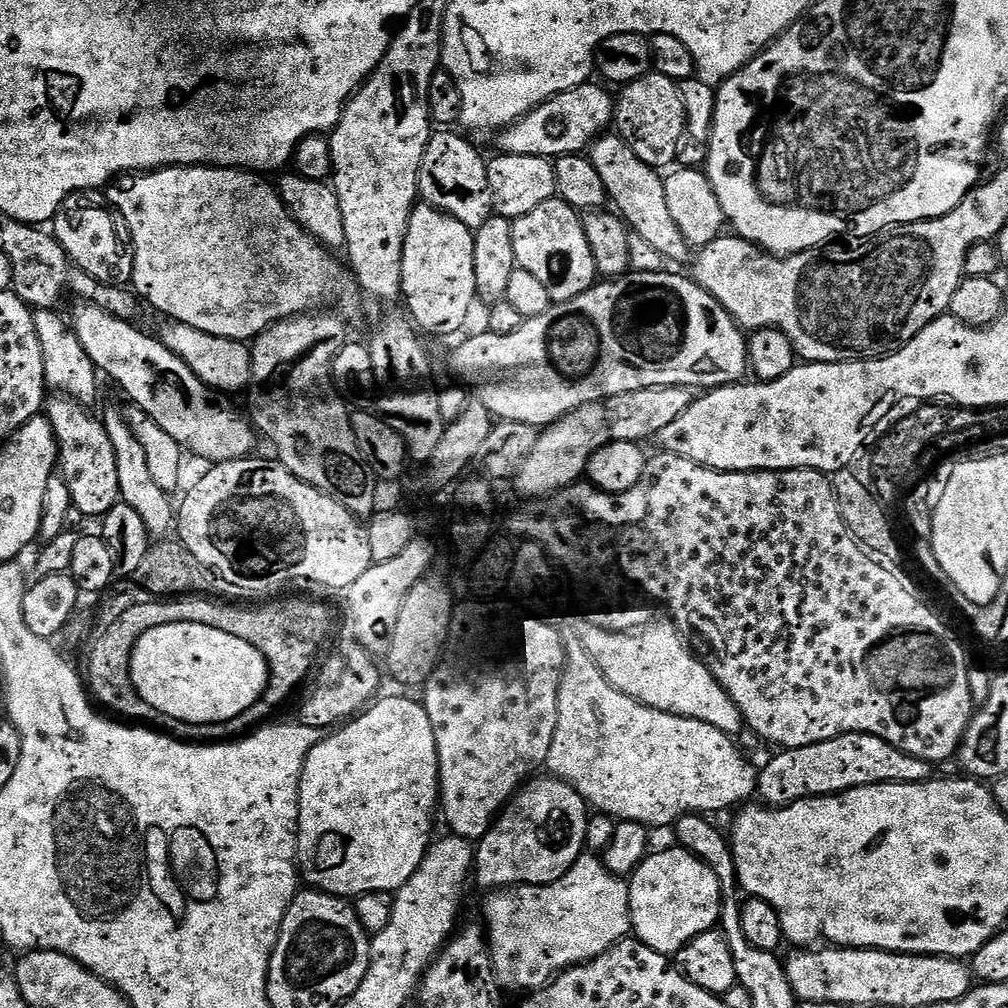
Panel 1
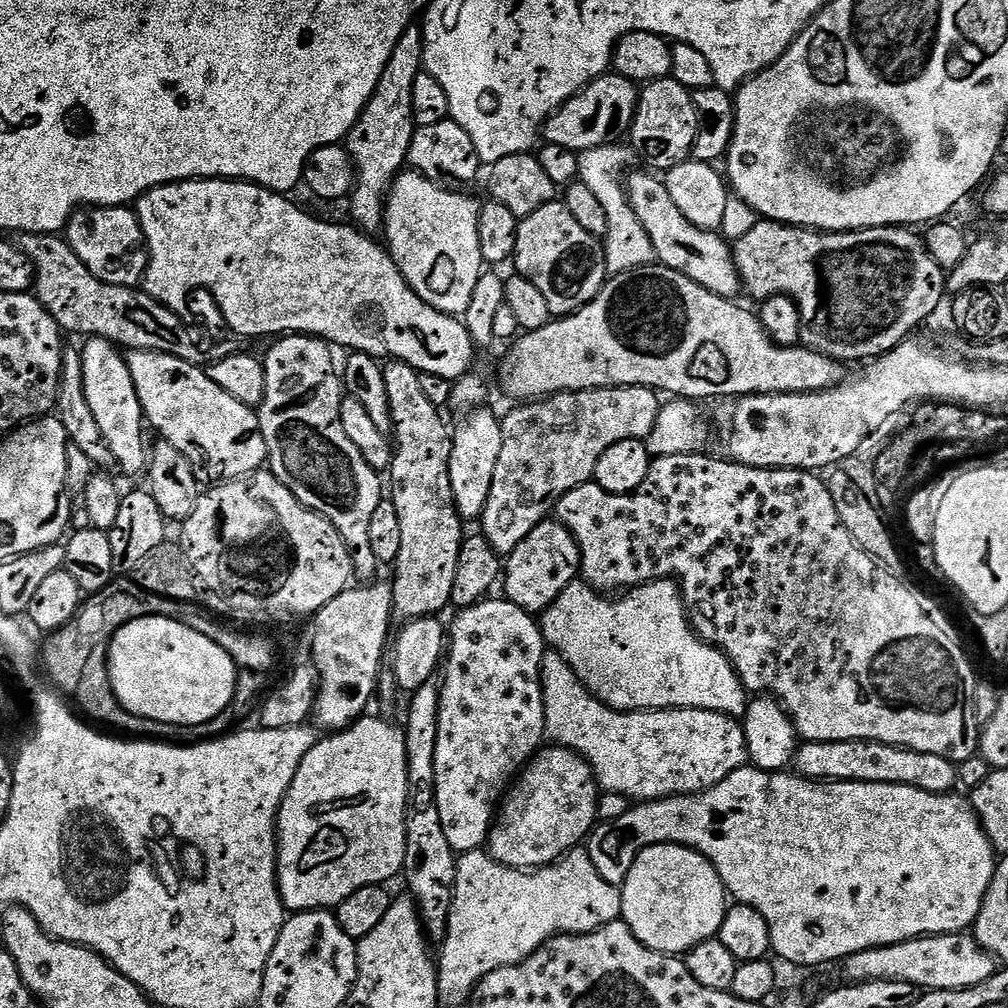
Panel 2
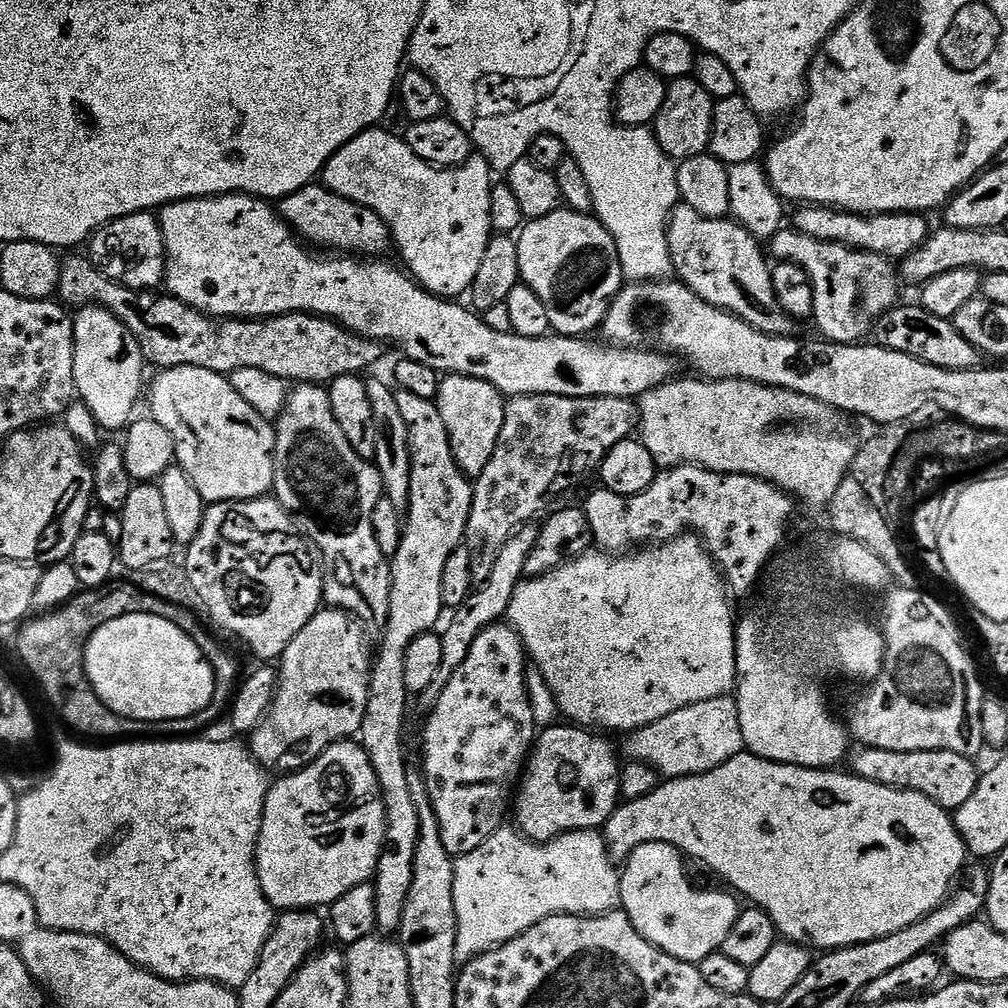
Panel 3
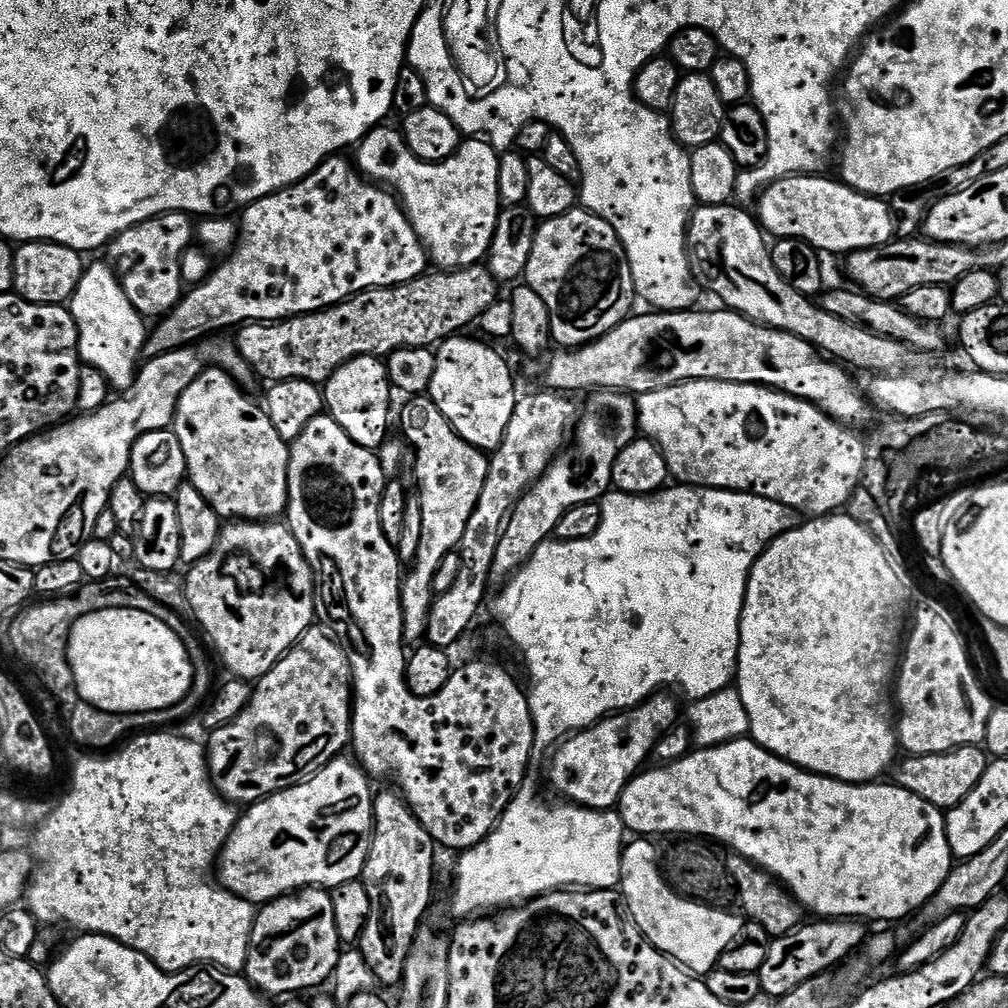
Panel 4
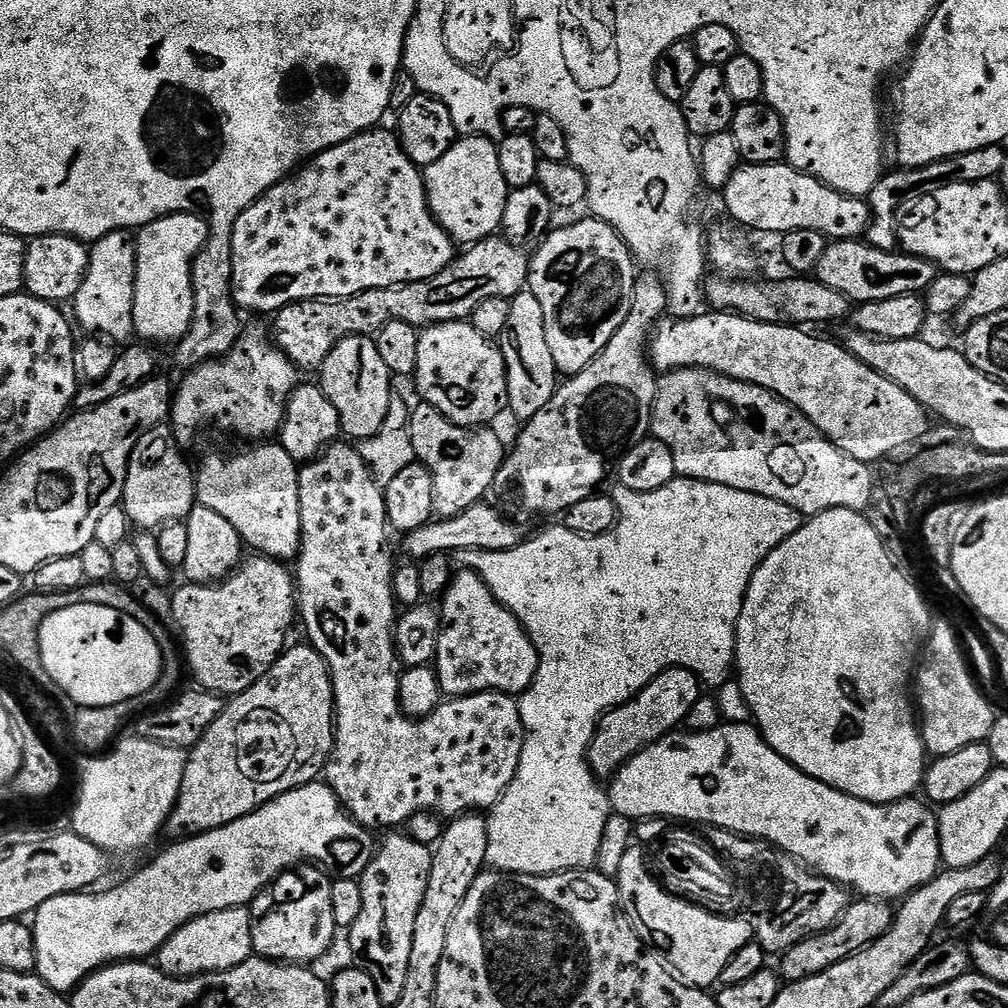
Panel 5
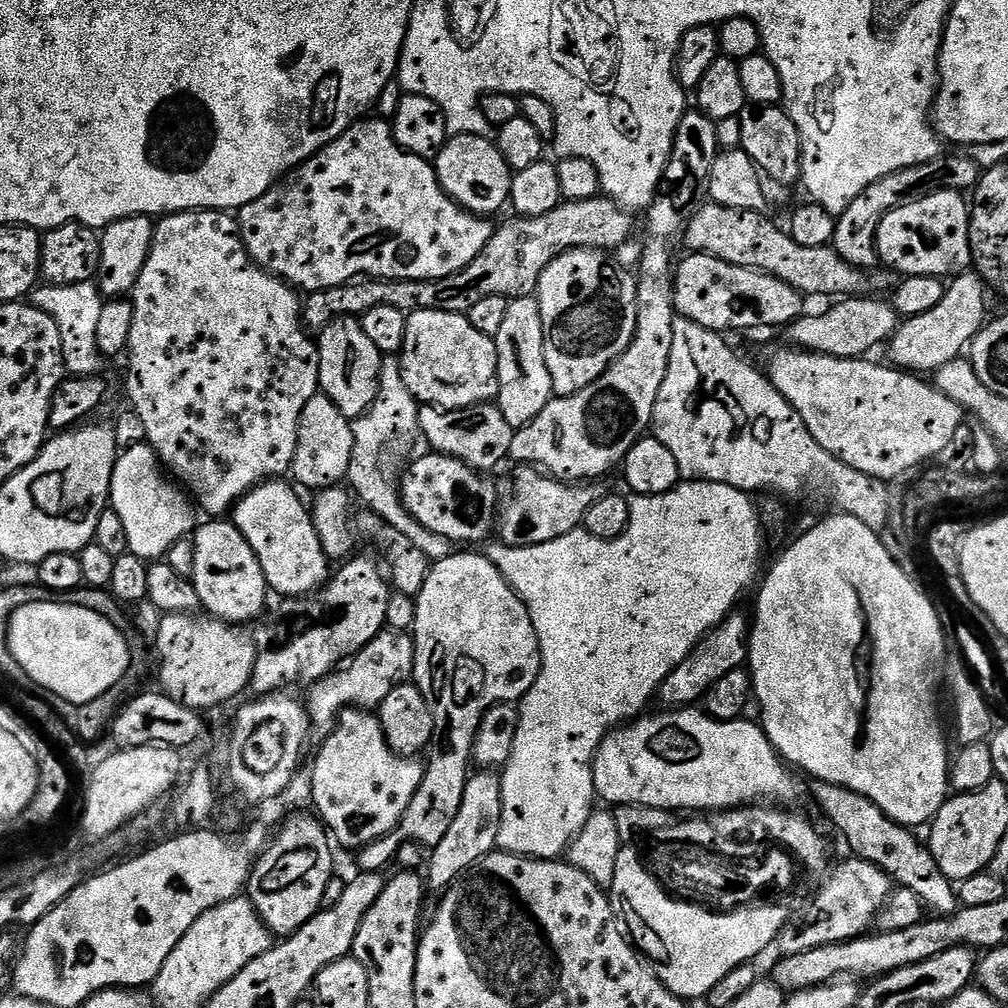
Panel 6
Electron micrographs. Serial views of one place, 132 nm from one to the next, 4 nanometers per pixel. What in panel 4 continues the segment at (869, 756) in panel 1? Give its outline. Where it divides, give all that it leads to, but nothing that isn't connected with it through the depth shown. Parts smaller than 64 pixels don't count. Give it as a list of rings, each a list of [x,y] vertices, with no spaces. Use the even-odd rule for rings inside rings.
[[[974,744],[925,756],[908,754],[895,765],[894,780],[901,788],[910,790],[910,794],[918,794],[918,798],[930,802],[935,808],[947,810],[958,806],[958,802],[962,802],[962,798],[966,798],[966,794],[970,794],[978,782],[982,782],[982,774],[986,774],[989,763],[987,751]]]

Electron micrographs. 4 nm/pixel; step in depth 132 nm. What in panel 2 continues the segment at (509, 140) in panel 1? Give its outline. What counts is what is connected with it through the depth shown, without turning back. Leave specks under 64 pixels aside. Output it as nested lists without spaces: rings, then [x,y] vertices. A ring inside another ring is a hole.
[[[619,74],[598,76],[545,120],[543,143],[566,146],[566,150],[579,154],[623,141],[632,131],[637,99],[638,88],[633,81]]]

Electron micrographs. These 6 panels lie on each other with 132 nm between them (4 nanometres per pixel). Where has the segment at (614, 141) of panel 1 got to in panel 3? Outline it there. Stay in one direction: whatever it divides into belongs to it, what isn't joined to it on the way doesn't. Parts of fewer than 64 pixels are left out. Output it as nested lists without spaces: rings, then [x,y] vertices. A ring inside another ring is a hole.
[[[681,202],[668,221],[668,245],[675,275],[691,292],[767,336],[795,333],[797,321],[774,294],[769,257],[766,252],[764,257],[761,241],[755,240],[741,224],[731,218],[712,220]]]

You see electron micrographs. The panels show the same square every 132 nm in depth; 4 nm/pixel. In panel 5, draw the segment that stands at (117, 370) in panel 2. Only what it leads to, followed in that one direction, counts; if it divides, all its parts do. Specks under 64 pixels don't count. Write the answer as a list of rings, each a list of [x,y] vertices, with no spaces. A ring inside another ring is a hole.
[[[127,231],[111,232],[95,241],[88,253],[86,278],[74,301],[76,318],[81,326],[96,338],[103,338],[116,346],[124,346],[133,339],[134,286],[136,285],[136,242]]]

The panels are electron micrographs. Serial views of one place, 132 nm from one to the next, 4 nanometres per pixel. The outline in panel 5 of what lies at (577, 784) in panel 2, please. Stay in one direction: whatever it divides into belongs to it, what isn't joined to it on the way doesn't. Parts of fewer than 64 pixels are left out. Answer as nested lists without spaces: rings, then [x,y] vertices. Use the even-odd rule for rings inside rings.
[[[667,668],[646,685],[634,699],[612,708],[600,719],[588,747],[588,767],[597,778],[611,778],[624,763],[646,746],[677,731],[694,710],[694,702],[702,695],[702,681],[690,668]],[[701,688],[701,689],[700,689]]]

